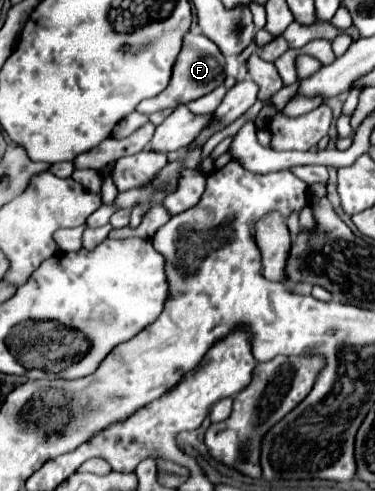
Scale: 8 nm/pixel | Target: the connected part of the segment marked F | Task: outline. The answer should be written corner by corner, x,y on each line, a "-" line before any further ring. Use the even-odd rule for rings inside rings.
187,33
183,37
183,47
175,59
169,85
157,97
141,101
137,105
137,111
151,115
151,113
163,111
167,107
175,109
177,105
187,105
189,101
195,101
195,99
211,93
215,87
219,87
223,83
223,79
225,79
225,57
221,55
219,47
213,45
213,41
201,33

